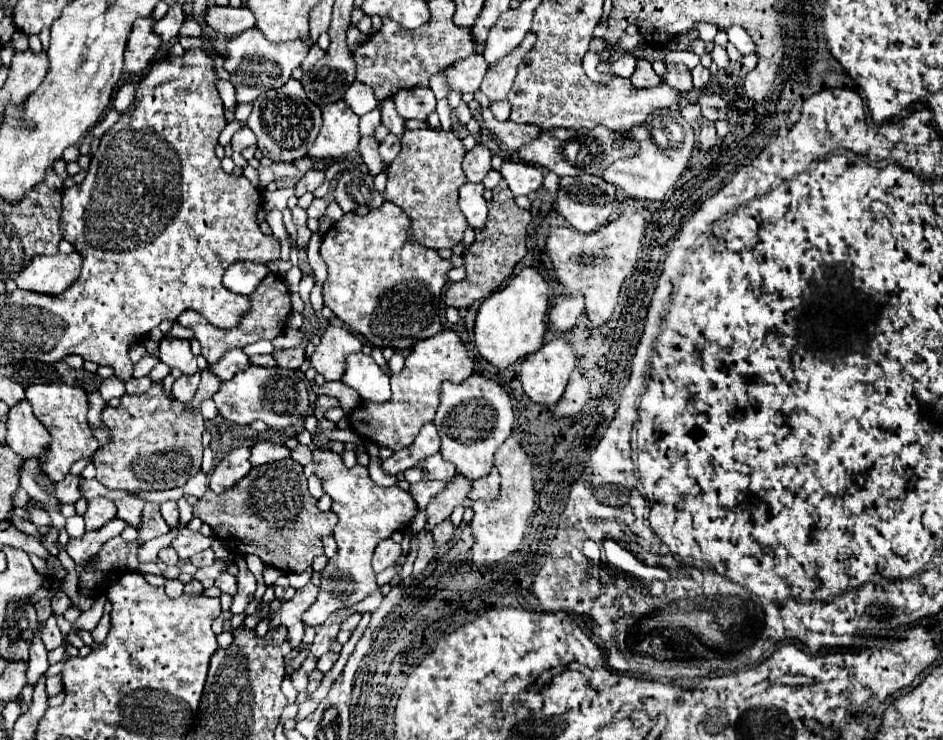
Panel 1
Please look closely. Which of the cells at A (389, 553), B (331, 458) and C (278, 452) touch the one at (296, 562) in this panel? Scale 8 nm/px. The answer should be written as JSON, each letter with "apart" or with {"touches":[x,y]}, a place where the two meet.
{"A":"apart","B":{"touches":[337,520]},"C":{"touches":[271,462]}}

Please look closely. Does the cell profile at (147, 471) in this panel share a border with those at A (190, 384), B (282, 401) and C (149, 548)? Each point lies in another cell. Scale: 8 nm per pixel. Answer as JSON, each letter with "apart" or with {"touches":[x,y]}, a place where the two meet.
{"A":{"touches":[193,396]},"B":{"touches":[216,391]},"C":"apart"}

